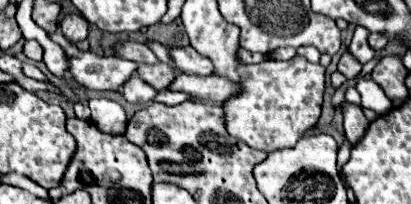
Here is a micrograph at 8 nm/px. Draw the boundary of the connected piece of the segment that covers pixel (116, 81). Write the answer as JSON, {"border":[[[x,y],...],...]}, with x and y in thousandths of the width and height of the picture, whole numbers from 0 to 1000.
{"border":[[[146,152],[122,162],[117,181],[156,240],[165,289],[165,368],[209,436],[287,446],[297,407],[311,397],[336,338],[331,309],[292,279],[243,279],[224,250],[195,250],[185,221],[165,211]]]}

